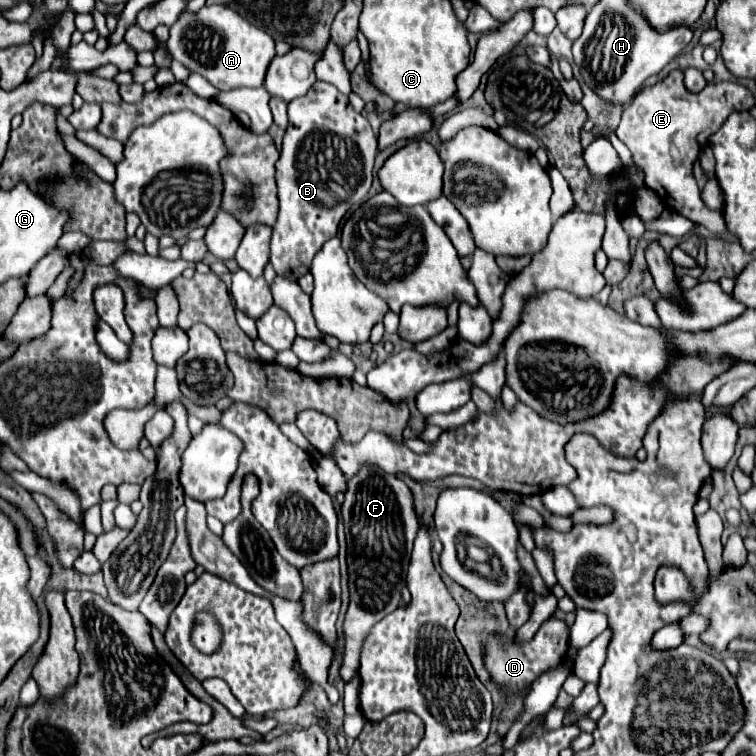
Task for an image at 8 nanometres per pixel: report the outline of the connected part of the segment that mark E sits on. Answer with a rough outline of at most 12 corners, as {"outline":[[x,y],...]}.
{"outline":[[676,70],[646,86],[616,136],[668,208],[712,234],[692,164],[734,110],[736,82],[684,88]]}

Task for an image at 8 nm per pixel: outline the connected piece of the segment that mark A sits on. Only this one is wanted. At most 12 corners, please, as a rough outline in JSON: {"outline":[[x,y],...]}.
{"outline":[[226,6],[186,8],[166,50],[218,90],[260,88],[274,40]]}

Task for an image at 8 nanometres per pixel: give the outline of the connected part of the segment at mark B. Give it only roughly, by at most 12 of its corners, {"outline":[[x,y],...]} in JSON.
{"outline":[[316,80],[288,104],[270,262],[310,272],[368,200],[378,140]]}

